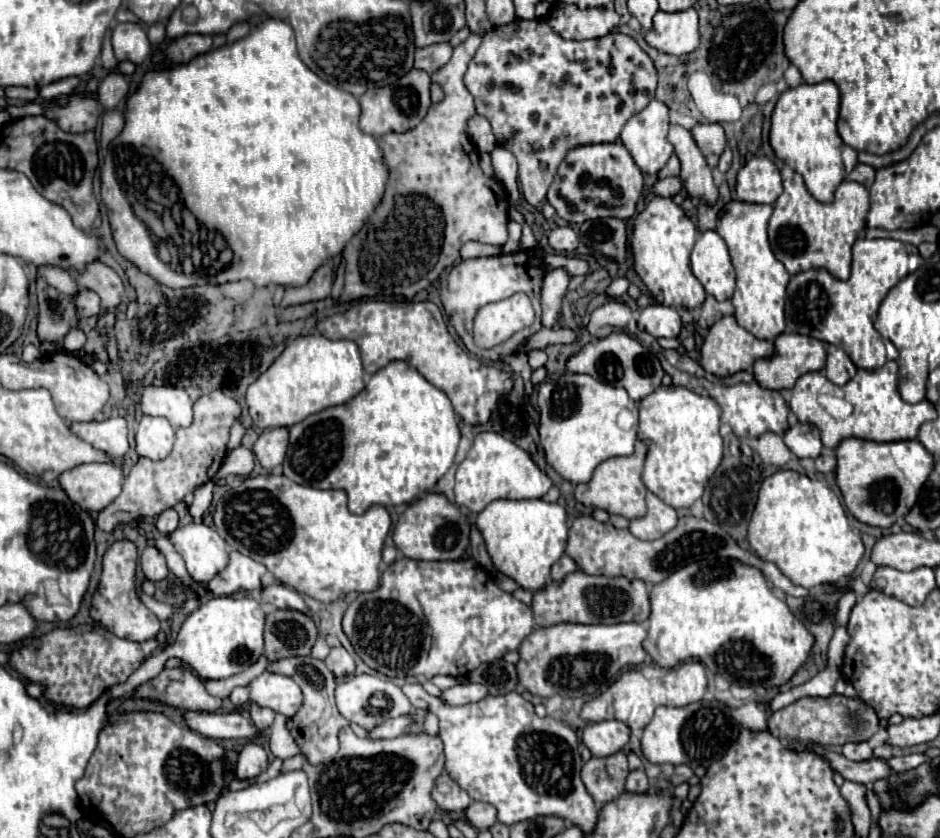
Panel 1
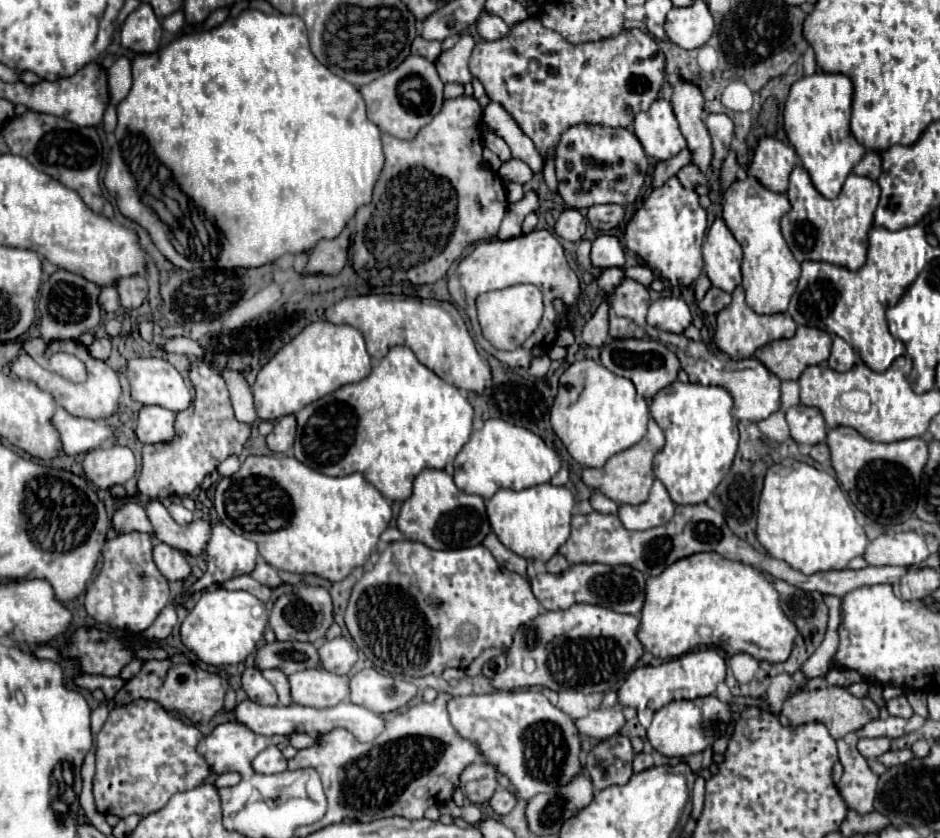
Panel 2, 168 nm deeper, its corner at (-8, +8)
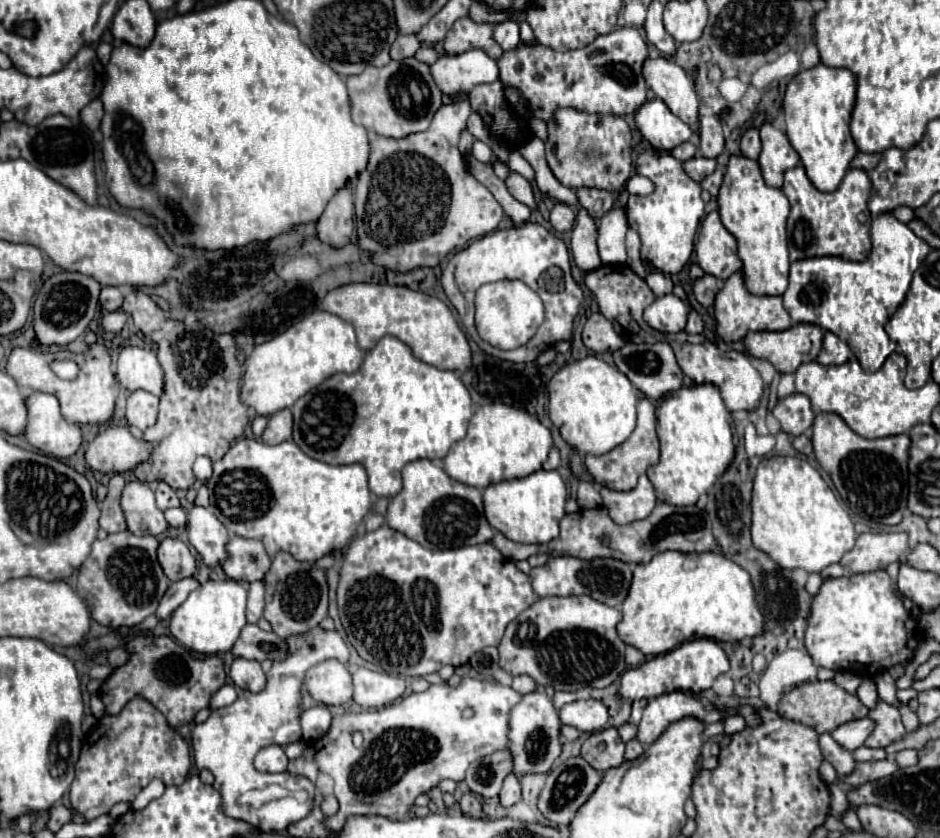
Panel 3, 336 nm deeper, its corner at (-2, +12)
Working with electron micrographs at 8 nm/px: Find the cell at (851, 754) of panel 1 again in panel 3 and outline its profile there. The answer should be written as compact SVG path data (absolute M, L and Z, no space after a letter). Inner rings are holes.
M876 702L876 706L868 714L876 720L874 732L866 738L864 746L868 748L886 748L890 742L902 738L906 734L906 728L900 720L900 712L884 702Z

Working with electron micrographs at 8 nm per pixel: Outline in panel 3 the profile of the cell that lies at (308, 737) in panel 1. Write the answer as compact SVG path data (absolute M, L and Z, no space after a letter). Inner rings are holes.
M248 624L242 630L238 642L234 644L232 654L246 660L256 660L256 662L264 662L264 660L280 662L290 654L290 650L284 638L276 636L274 632L264 632L256 624Z

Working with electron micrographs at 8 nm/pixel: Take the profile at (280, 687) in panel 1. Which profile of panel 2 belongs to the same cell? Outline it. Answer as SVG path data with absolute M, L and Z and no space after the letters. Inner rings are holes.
M324 668L302 670L288 676L292 686L292 700L300 706L328 708L350 696L348 678L332 674Z

